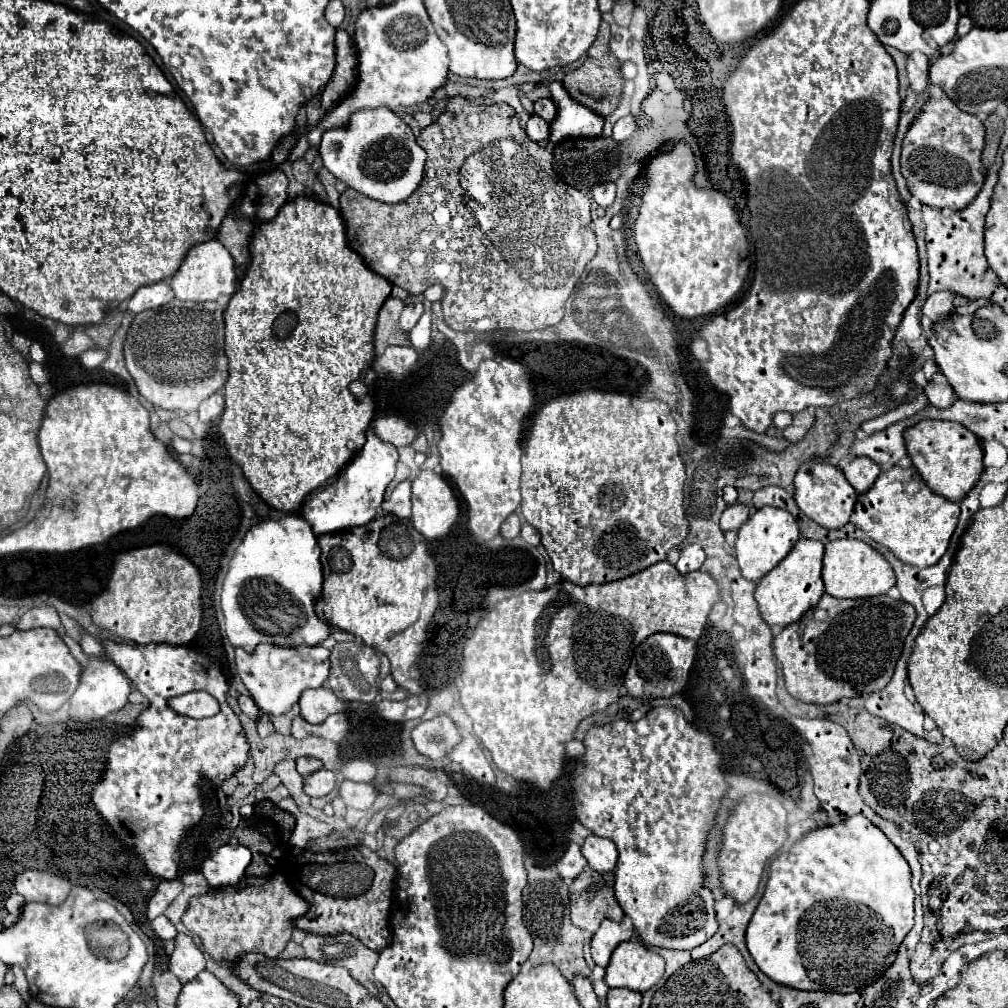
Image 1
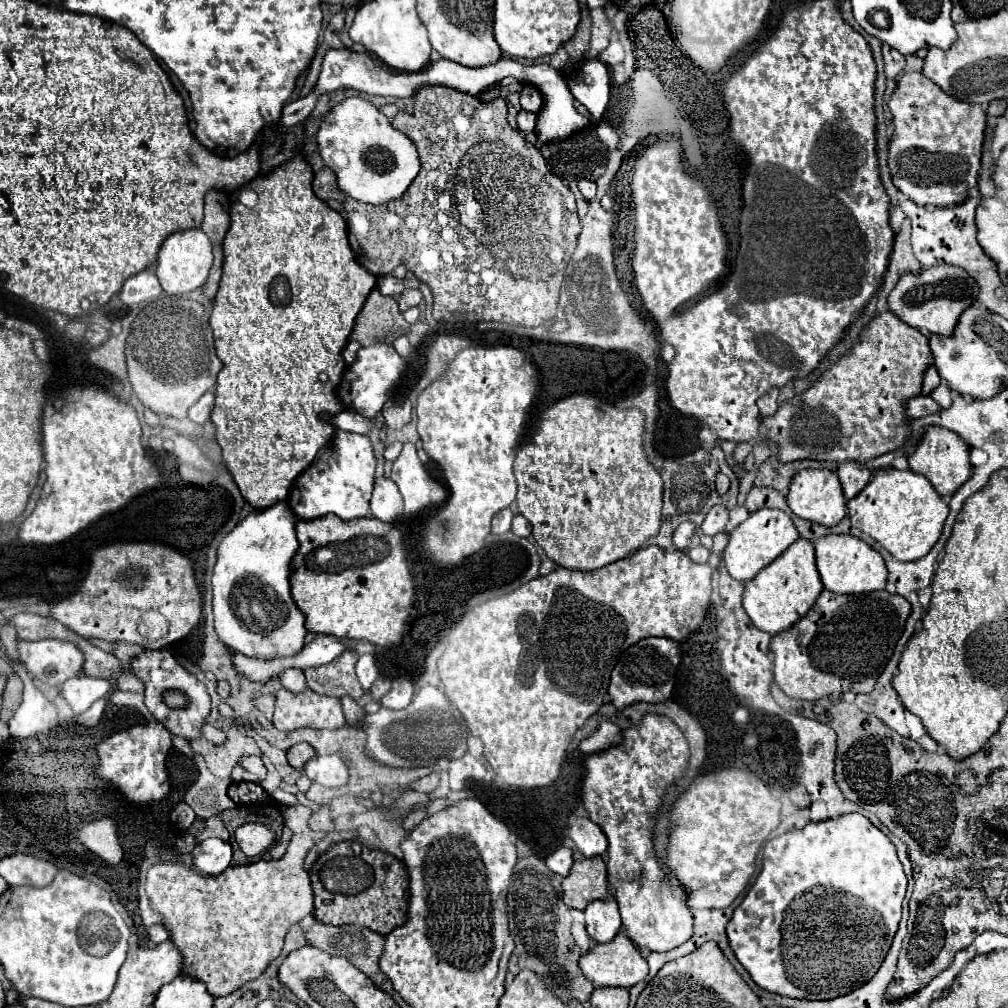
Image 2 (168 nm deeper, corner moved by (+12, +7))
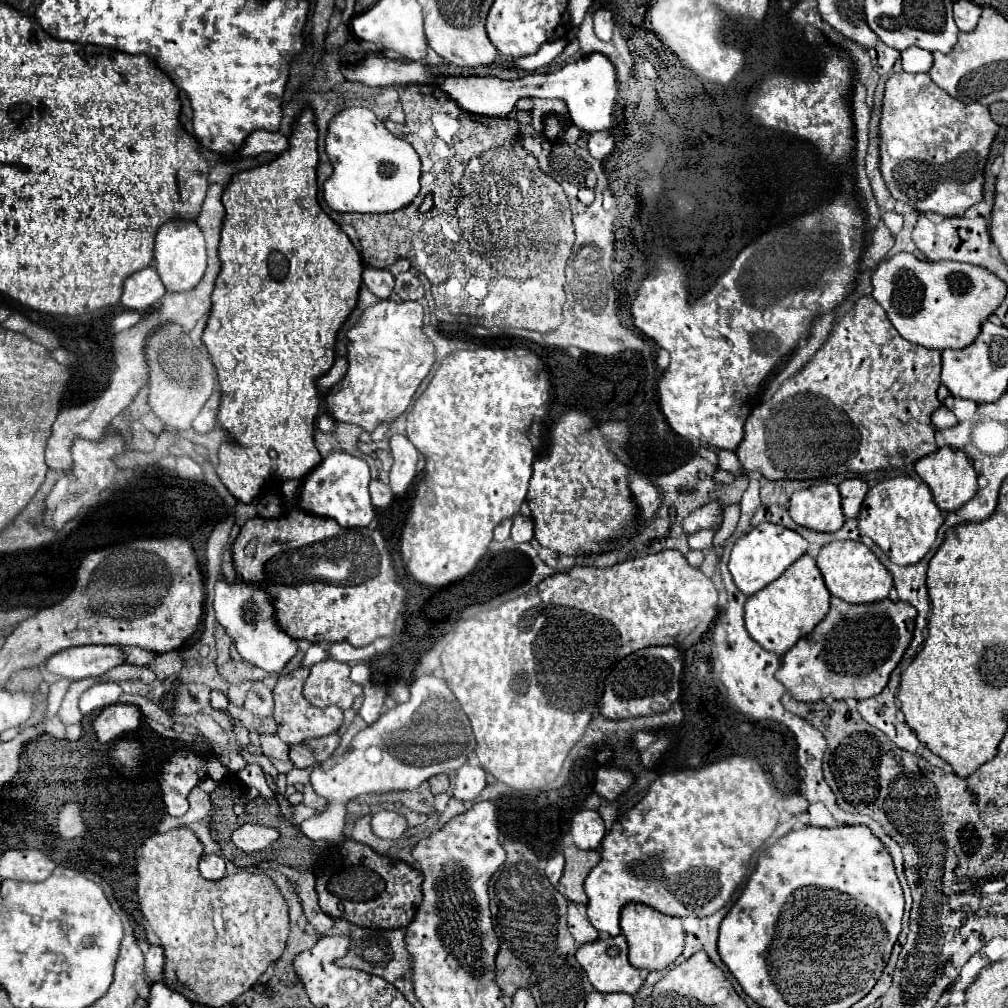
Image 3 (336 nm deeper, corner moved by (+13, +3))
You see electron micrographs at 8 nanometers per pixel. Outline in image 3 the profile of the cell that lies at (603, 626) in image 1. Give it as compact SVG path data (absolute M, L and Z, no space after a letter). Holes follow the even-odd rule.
M664 550L664 552L658 552L658 554L650 554L650 556L642 556L642 558L634 558L634 560L614 564L612 568L586 568L586 566L578 568L576 566L568 572L560 572L560 574L550 576L548 580L540 582L526 596L514 598L514 600L510 600L510 602L506 602L498 608L484 610L484 612L468 618L468 620L464 620L454 630L454 638L446 644L446 648L442 652L442 672L444 672L444 678L448 682L448 688L456 694L462 710L470 718L472 732L474 732L474 738L476 738L476 744L478 744L476 754L480 758L480 766L488 774L492 774L498 782L504 782L504 784L508 784L510 788L516 788L516 790L534 790L534 788L542 788L542 786L550 784L558 776L568 752L582 738L588 722L596 714L598 700L604 692L604 680L606 680L608 672L612 670L612 666L618 660L622 660L624 656L628 656L636 650L648 648L648 646L674 646L674 648L686 650L688 640L696 638L690 632L698 632L698 630L694 630L696 626L712 624L716 614L718 614L718 594L716 594L712 580L700 568L692 568L686 562L682 552Z

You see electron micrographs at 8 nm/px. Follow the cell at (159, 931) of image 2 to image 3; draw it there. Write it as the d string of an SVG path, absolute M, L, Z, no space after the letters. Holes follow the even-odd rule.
M150 946L148 954L144 956L144 974L150 984L162 980L162 966L164 966L164 952L160 946Z

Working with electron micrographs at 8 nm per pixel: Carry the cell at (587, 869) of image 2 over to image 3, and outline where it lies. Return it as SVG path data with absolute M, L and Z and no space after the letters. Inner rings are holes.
M576 846L564 848L564 876L560 878L558 890L576 904L588 904L586 892L584 892L584 880L588 872L600 862L600 852L598 850L580 850Z

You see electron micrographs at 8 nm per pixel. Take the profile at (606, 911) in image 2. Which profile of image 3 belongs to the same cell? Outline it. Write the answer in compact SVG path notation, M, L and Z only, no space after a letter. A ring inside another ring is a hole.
M730 756L726 760L720 760L720 762L714 762L714 764L708 764L708 766L702 766L702 768L688 768L688 770L674 770L674 772L668 772L668 774L662 774L658 776L646 796L636 804L632 806L628 812L624 812L624 816L620 816L610 832L604 836L604 840L600 842L600 848L602 848L602 860L590 870L588 878L584 880L584 890L588 894L588 918L592 922L592 926L598 930L598 932L606 932L610 936L618 936L620 934L620 912L622 908L628 904L628 902L640 902L640 904L646 904L650 908L656 908L658 912L664 912L668 916L676 916L676 918L684 918L684 916L696 916L696 918L706 918L706 916L712 916L714 912L718 912L722 906L728 904L730 896L734 894L736 886L740 884L740 880L744 878L746 870L748 870L748 862L752 858L752 852L756 852L770 836L772 832L776 830L778 826L778 810L776 810L776 794L774 794L774 786L772 782L768 780L764 768L760 766L760 762L756 758L750 758L750 756Z

